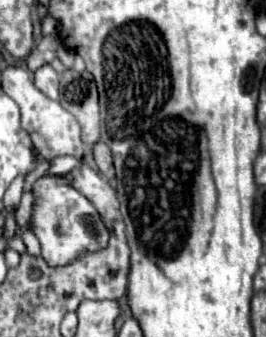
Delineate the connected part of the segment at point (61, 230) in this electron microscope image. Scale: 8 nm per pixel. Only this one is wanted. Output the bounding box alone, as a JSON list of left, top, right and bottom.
[16,174,110,266]

